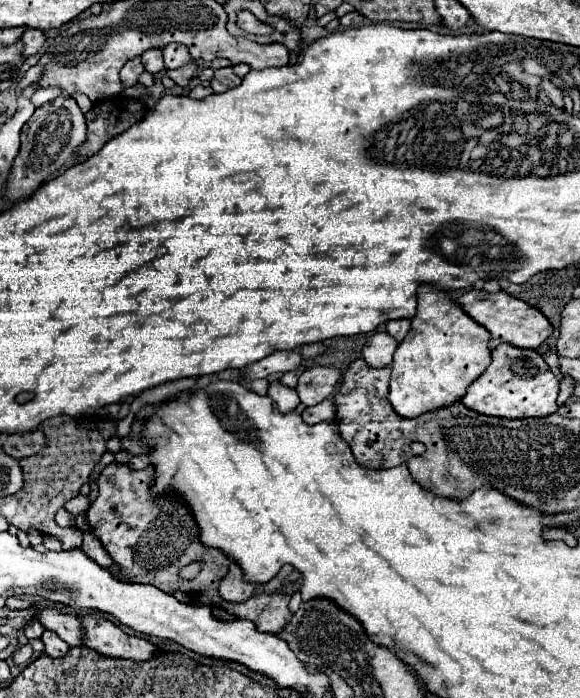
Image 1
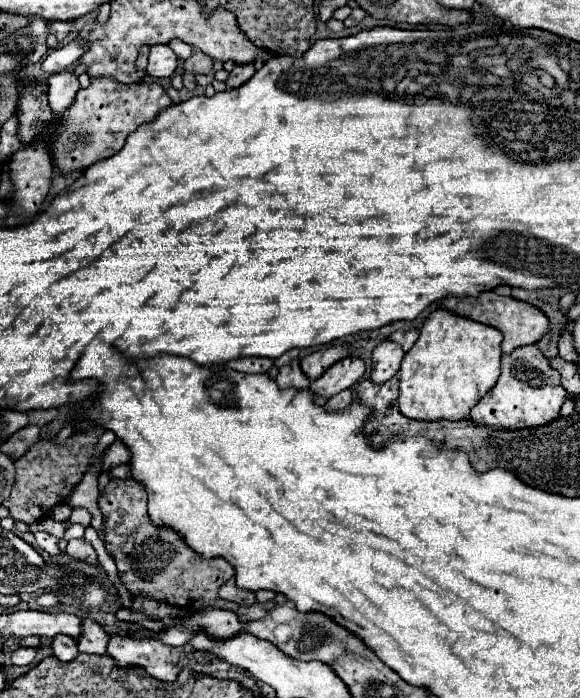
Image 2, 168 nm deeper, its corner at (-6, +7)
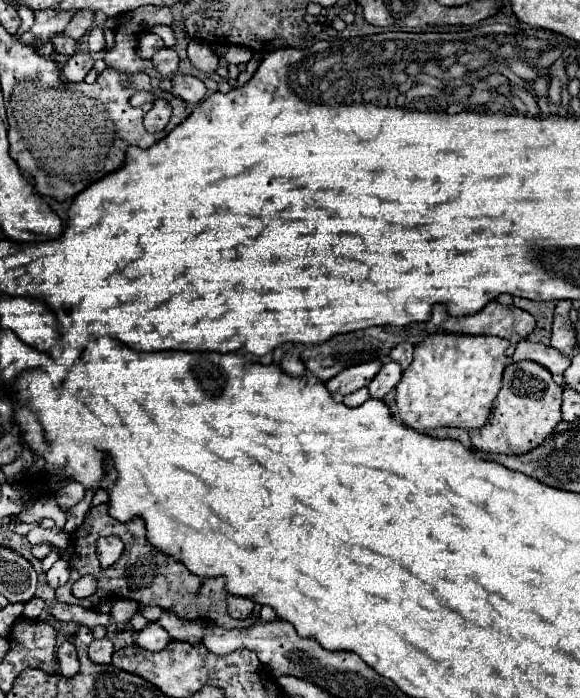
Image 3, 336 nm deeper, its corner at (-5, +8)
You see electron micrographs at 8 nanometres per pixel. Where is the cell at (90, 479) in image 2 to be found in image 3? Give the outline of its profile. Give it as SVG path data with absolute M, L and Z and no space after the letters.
M43 496L37 499L28 511L22 511L20 515L14 515L14 519L20 519L24 523L36 523L44 517L54 519L58 527L62 527L66 523L66 511L58 507L54 496Z

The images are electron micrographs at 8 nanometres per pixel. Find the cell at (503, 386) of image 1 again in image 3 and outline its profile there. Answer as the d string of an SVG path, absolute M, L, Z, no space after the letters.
M532 361L510 363L504 369L502 389L494 401L488 423L480 429L468 431L472 447L488 453L526 453L540 445L562 421L560 405L562 387L554 383L550 371L544 371L544 367Z

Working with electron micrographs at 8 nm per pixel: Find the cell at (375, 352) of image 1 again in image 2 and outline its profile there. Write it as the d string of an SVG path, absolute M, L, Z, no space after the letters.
M383 340L375 352L373 352L373 364L371 364L371 382L373 384L383 384L391 380L401 366L403 360L403 350L399 344L391 340Z

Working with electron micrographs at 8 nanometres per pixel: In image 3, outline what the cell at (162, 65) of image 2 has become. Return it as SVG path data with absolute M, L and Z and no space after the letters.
M164 47L156 51L156 55L152 57L152 65L162 77L170 77L178 69L178 53L172 47Z

